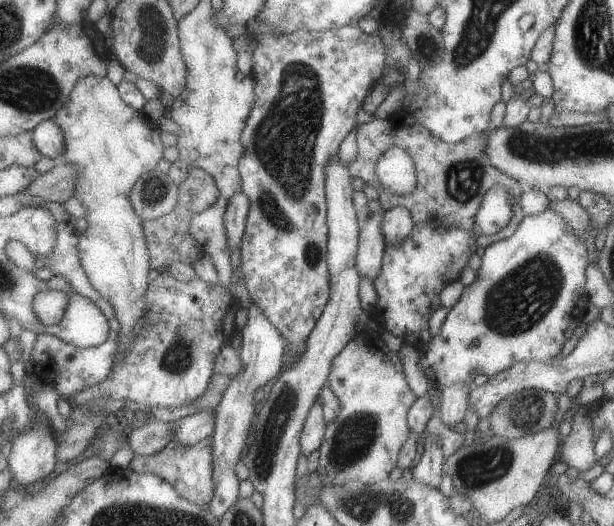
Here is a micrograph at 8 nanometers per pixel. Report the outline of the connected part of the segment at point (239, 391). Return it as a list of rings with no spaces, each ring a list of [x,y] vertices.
[[[251,299],[251,305],[247,311],[249,322],[243,332],[244,346],[240,351],[244,368],[242,372],[232,379],[222,403],[216,409],[216,430],[214,432],[215,456],[244,456],[244,448],[248,446],[248,434],[256,418],[256,394],[262,386],[266,386],[270,380],[280,377],[285,370],[284,356],[286,356],[286,338],[282,332],[264,314],[264,310]]]

